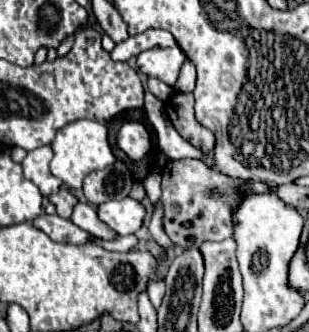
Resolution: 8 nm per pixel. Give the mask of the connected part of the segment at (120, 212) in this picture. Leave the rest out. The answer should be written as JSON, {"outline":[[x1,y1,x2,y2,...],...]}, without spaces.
{"outline":[[122,198,122,200,110,200,98,206,98,216,104,224,108,224,114,232,120,236,134,234,146,216,146,208,134,200,134,198]]}

